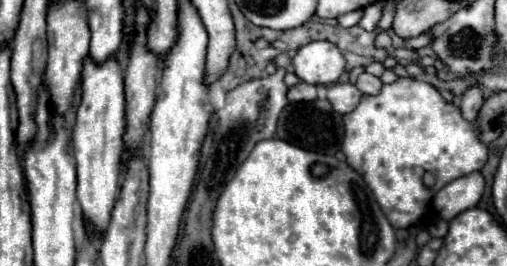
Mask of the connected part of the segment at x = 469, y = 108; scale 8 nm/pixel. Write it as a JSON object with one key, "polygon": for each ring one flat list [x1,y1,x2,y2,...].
{"polygon":[[468,88,462,96,462,106,460,106,460,112,464,116,464,120,468,122,476,122,476,116,480,112,480,106,484,104,484,98,482,98,482,92,478,88]]}

